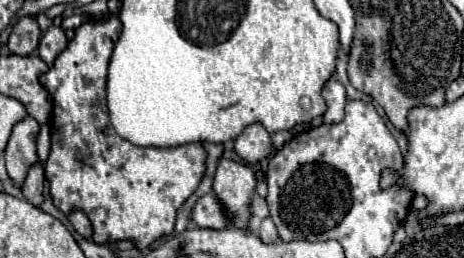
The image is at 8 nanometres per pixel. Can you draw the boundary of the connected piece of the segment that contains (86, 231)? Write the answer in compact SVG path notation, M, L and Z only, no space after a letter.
M73 211L73 213L69 215L69 221L71 221L73 229L75 229L79 235L83 235L85 239L89 239L89 237L93 235L91 223L89 223L89 219L87 219L87 215L85 215L83 211Z

